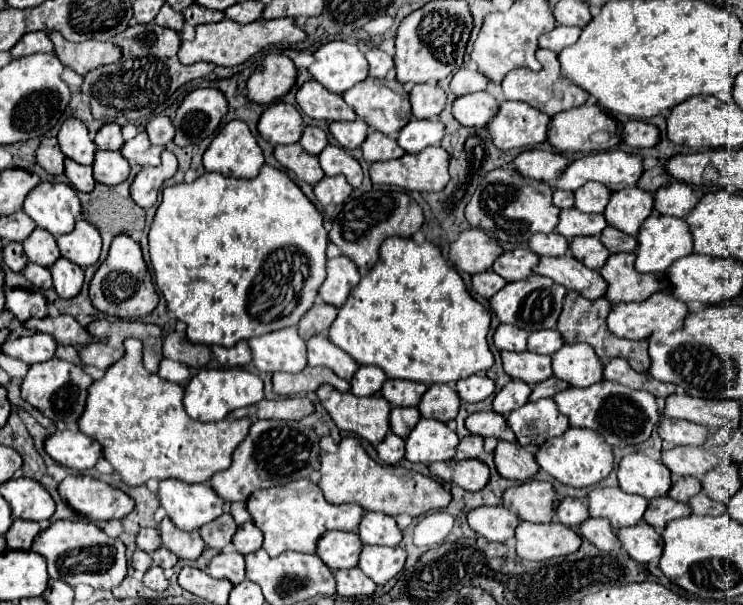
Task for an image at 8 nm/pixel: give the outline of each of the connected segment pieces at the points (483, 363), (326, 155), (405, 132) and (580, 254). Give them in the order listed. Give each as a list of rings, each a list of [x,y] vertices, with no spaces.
[[[390,237],[380,245],[380,261],[368,271],[368,275],[364,275],[360,279],[360,283],[350,291],[348,301],[340,307],[338,317],[334,319],[334,323],[330,325],[330,341],[334,345],[338,345],[344,353],[348,353],[358,365],[376,365],[380,367],[388,379],[408,379],[408,381],[418,381],[418,383],[426,383],[426,385],[434,385],[434,383],[456,383],[460,379],[466,379],[474,373],[480,371],[488,371],[494,365],[494,357],[488,349],[488,327],[490,327],[490,313],[470,297],[470,293],[464,287],[462,277],[456,273],[454,267],[450,267],[446,263],[446,259],[442,257],[440,249],[434,247],[432,243],[424,243],[424,245],[414,245],[412,239],[400,239],[400,237]]]
[[[326,145],[324,151],[318,155],[318,159],[320,159],[320,165],[322,165],[326,175],[330,175],[330,177],[332,175],[344,175],[352,187],[360,187],[362,167],[344,149],[334,147],[334,145]]]
[[[412,119],[404,129],[400,129],[396,141],[406,153],[420,153],[424,147],[440,143],[442,135],[444,135],[444,125],[440,121]]]
[[[574,237],[570,241],[570,253],[590,269],[600,269],[610,257],[598,237]]]

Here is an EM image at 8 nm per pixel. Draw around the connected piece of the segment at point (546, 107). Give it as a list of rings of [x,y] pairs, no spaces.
[[[538,49],[536,51],[536,59],[540,61],[542,65],[542,71],[532,71],[532,69],[514,69],[510,71],[504,81],[502,81],[502,91],[504,91],[504,97],[506,99],[514,99],[514,101],[524,101],[528,103],[530,107],[546,113],[546,115],[554,115],[554,113],[560,113],[560,111],[566,111],[566,109],[572,109],[572,107],[580,107],[584,105],[584,101],[588,99],[588,95],[584,93],[584,89],[580,87],[572,87],[572,83],[568,83],[562,73],[560,73],[560,63],[558,63],[558,57],[554,51],[550,49]]]

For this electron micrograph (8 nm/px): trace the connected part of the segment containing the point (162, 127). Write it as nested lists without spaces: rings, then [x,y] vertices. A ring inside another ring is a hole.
[[[160,115],[160,117],[152,119],[152,121],[146,125],[146,133],[148,133],[148,139],[150,139],[152,145],[164,147],[166,143],[172,141],[172,137],[174,137],[174,127],[172,127],[172,123],[170,123],[168,117],[162,117],[162,115]]]

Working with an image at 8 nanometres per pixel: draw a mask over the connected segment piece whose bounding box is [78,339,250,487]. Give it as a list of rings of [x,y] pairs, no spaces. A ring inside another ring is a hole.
[[[138,339],[124,341],[124,355],[108,367],[106,375],[94,381],[88,389],[86,409],[78,419],[78,427],[84,435],[96,439],[102,445],[102,457],[114,467],[120,479],[130,485],[144,485],[148,479],[180,479],[184,483],[206,483],[214,473],[230,467],[232,451],[248,435],[250,419],[222,419],[214,423],[194,421],[182,407],[182,387],[152,375],[142,365],[142,343]]]

